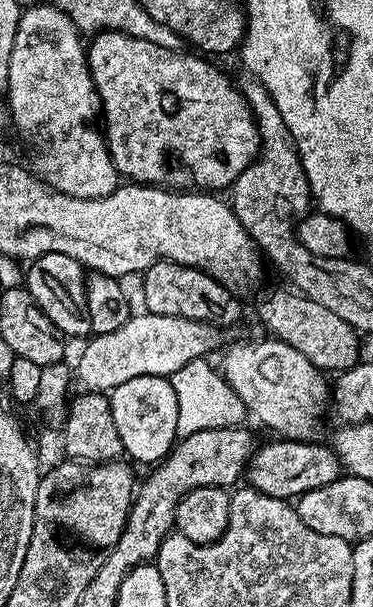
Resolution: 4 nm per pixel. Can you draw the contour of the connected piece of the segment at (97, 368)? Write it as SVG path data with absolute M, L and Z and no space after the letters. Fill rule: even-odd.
M146 310L132 314L129 322L118 330L100 336L92 335L86 341L79 365L73 368L74 379L79 388L89 392L110 393L111 389L129 382L129 378L142 376L170 377L181 366L189 362L210 357L210 352L218 353L224 347L225 339L218 327L200 320L177 318L165 314L153 314Z

